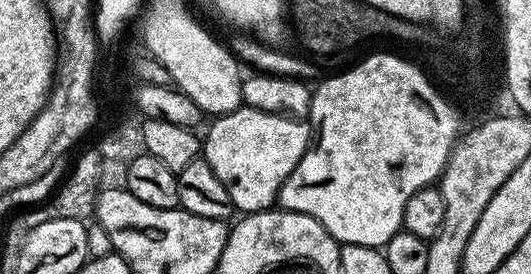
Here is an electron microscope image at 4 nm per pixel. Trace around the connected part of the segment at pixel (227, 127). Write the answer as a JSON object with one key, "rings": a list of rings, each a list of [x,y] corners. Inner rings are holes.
{"rings":[[[247,105],[215,117],[211,122],[214,123],[206,138],[204,134],[204,157],[212,172],[216,172],[216,180],[228,188],[235,211],[248,215],[271,209],[278,189],[292,168],[300,164],[304,152],[310,149],[311,127],[297,117],[269,114]]]}

